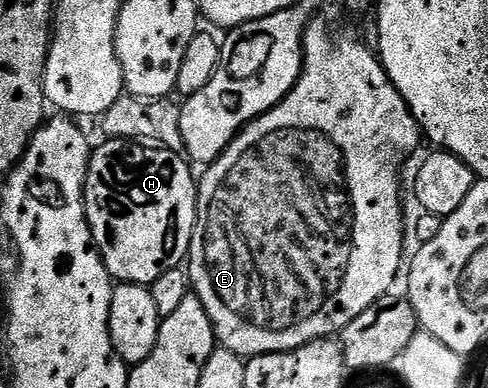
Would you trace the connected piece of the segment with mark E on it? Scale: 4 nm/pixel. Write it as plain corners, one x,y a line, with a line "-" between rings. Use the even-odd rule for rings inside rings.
322,17
312,18
307,26
307,31
303,34
303,73
299,75
299,83
272,110
265,112
259,118
253,119
248,126
244,126
239,131
239,135
227,145
223,155
204,169
207,171
204,172
203,178
201,174
197,182
199,209
195,212
195,227
191,237
191,253
189,255
189,273
193,293
199,297
201,304
205,304
205,312
209,312
209,320
213,324
222,349
232,350
233,353
246,356
248,359
255,358
259,354
281,354
284,350
295,350
298,346
304,346
306,342
314,342
316,338
331,338
338,335
349,323
357,320
357,316
361,316
361,312
365,312
365,308
369,308
377,300
386,298
392,293
391,285
394,284
395,277
398,274
400,277
401,267
405,262
405,254
403,258
403,190
399,187
399,169
402,168
403,161
418,148
419,138
421,142
419,125
414,116
411,115
411,110
405,104
405,100
399,95
397,88
391,83
386,72
383,71
383,64
379,61
376,51
372,47
370,50
365,43
358,42
351,34
342,34
339,30
331,30
330,24

